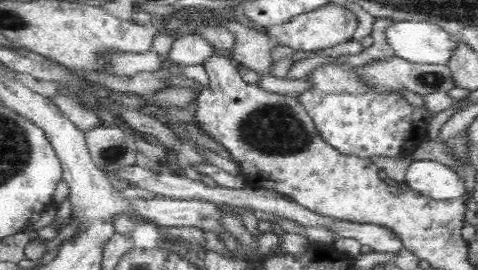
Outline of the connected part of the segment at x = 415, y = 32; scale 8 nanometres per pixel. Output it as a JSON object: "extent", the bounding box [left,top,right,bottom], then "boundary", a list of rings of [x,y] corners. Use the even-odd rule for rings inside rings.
{"extent":[385,21,458,66],"boundary":[[[393,21],[385,34],[395,56],[417,64],[448,66],[458,47],[452,34],[428,21]]]}

